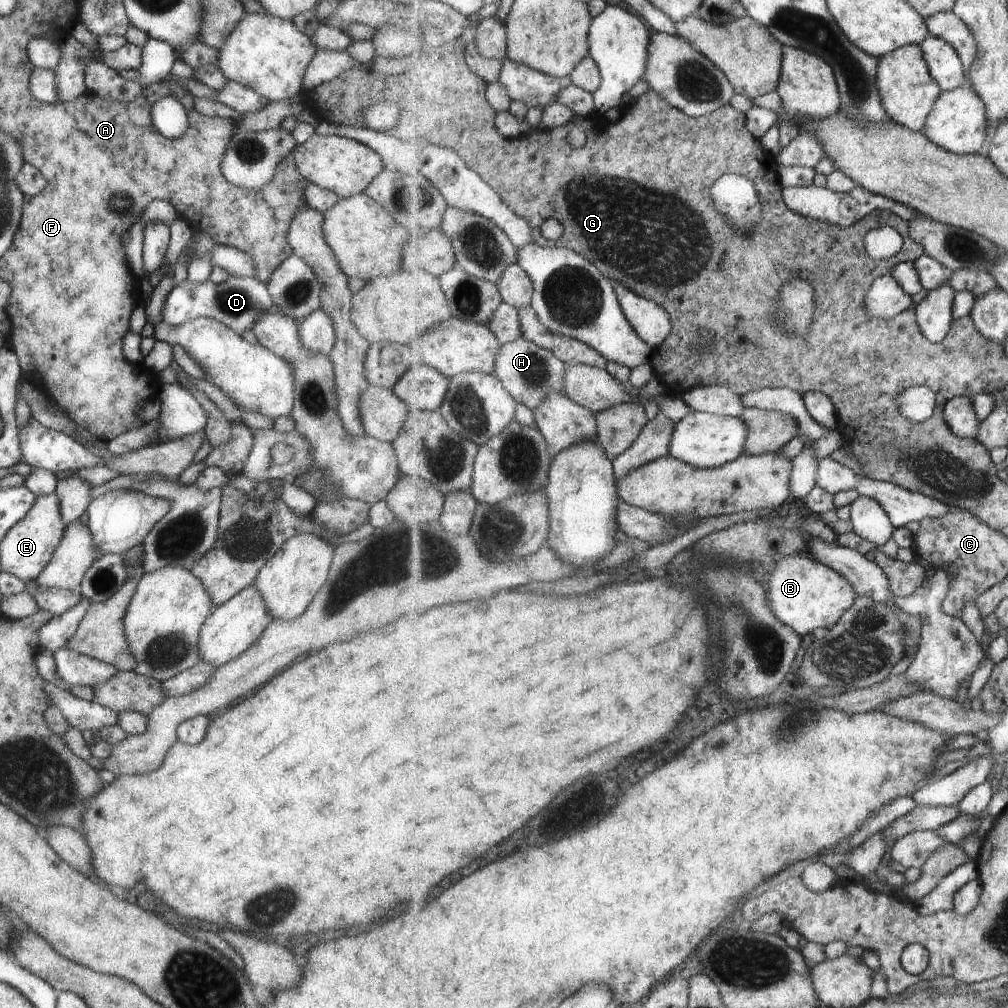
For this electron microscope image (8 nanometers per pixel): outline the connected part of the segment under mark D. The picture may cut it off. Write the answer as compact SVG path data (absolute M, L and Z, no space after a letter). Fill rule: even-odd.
M229 275L225 281L216 284L209 279L205 282L196 283L185 278L165 295L160 320L171 326L177 326L186 320L207 317L222 322L237 334L241 334L243 330L251 328L253 321L256 321L257 314L265 311L280 313L278 307L273 304L265 284L253 276Z

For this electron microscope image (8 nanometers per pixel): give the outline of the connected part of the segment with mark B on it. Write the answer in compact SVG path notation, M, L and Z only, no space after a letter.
M795 553L785 556L777 564L770 565L770 577L768 584L769 606L772 611L788 627L796 630L801 636L815 634L817 629L829 629L855 604L858 594L853 585L836 570L825 566L823 563L807 556L807 554Z

